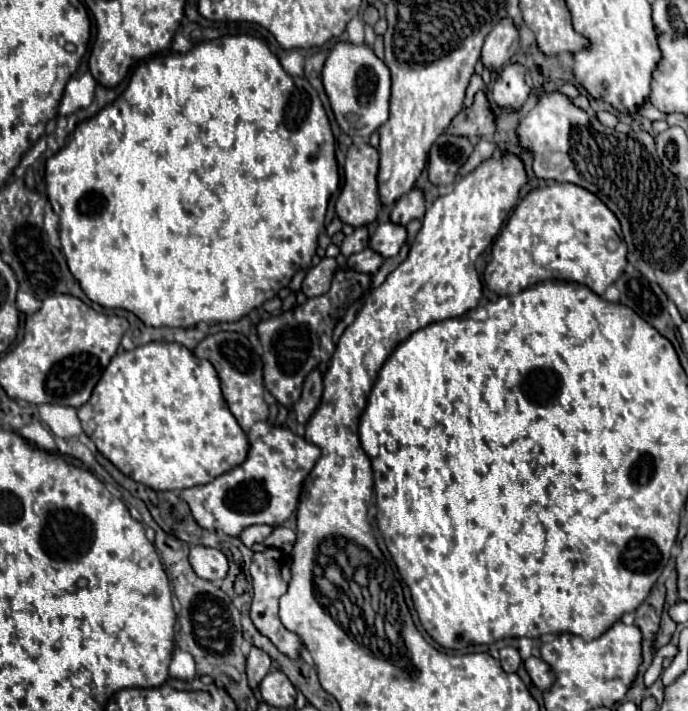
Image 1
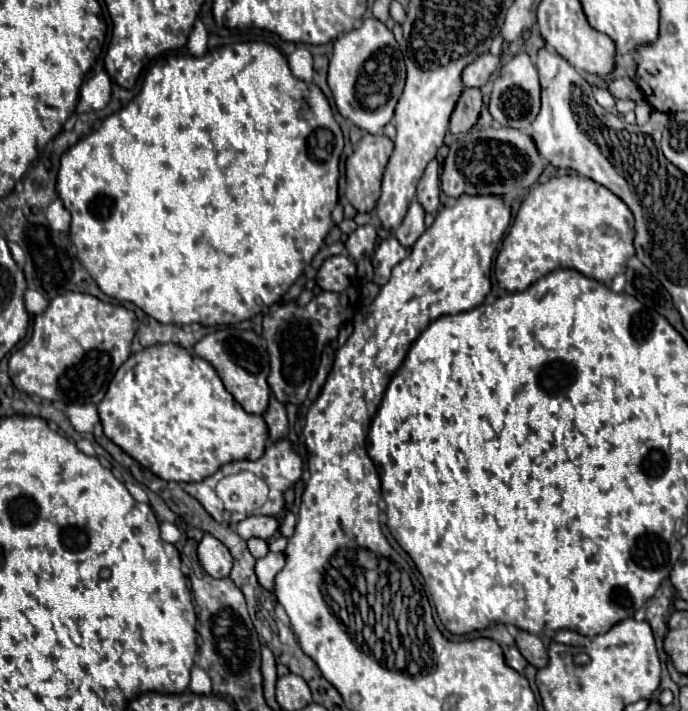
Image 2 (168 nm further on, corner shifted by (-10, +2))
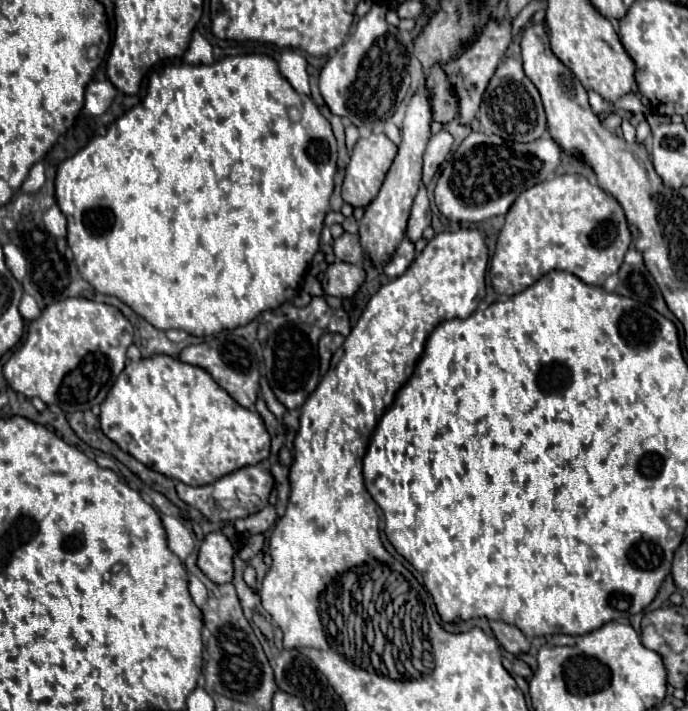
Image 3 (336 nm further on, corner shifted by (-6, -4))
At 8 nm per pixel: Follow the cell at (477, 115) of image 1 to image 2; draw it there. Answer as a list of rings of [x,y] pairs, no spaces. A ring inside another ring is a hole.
[[[465,89],[463,97],[459,99],[459,105],[455,107],[455,113],[451,115],[449,131],[453,135],[469,133],[481,115],[481,107],[483,107],[481,89]]]

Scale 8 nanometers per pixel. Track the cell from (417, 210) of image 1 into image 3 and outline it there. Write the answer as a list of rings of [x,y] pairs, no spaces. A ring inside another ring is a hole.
[[[441,127],[437,133],[433,133],[429,137],[427,149],[425,149],[425,155],[423,155],[423,181],[425,183],[431,181],[433,173],[445,161],[451,145],[453,145],[453,135],[447,131],[447,127]]]

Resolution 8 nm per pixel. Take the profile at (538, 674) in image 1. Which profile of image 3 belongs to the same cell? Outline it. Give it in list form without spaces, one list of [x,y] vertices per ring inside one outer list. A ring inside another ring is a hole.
[[[489,621],[491,631],[495,633],[495,639],[501,643],[501,647],[513,655],[521,655],[529,651],[529,639],[513,625],[507,625],[503,621]]]

